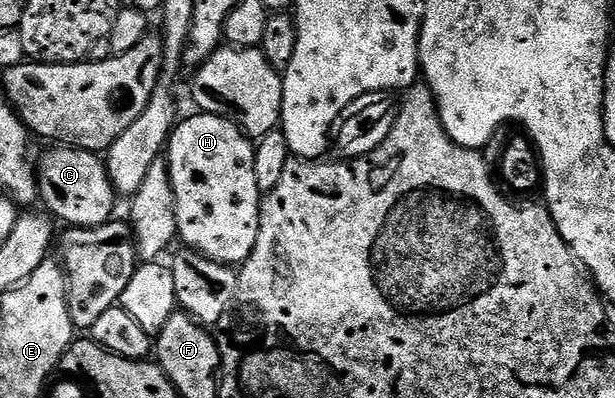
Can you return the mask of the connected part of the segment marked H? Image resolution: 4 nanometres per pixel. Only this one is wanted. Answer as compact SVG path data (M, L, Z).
M195 112L192 118L184 122L182 119L172 130L165 147L165 157L173 184L178 241L183 242L186 249L196 250L226 266L238 267L253 252L259 231L261 191L257 188L257 176L253 176L255 147L252 139L228 118Z

